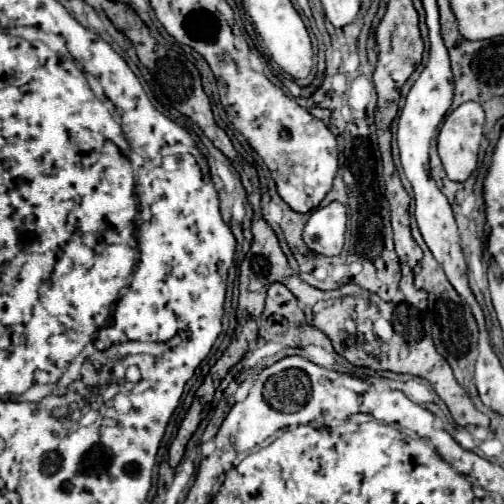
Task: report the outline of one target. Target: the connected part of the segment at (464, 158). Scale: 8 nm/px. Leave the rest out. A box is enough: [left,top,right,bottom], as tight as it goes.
[438,101,484,181]

